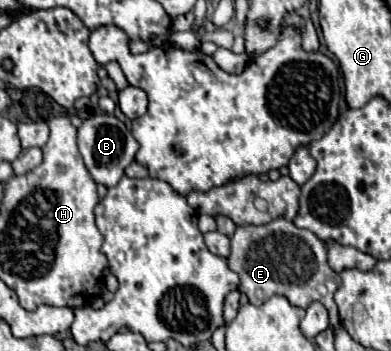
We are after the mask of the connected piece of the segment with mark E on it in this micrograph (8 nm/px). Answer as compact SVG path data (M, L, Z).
M276 218L260 226L236 226L230 242L232 252L228 256L228 266L240 276L240 292L246 292L252 304L262 304L276 294L286 296L300 308L308 308L318 300L330 312L330 326L342 326L338 308L332 300L332 294L340 286L340 276L328 266L326 244L316 234L298 228L292 220Z

